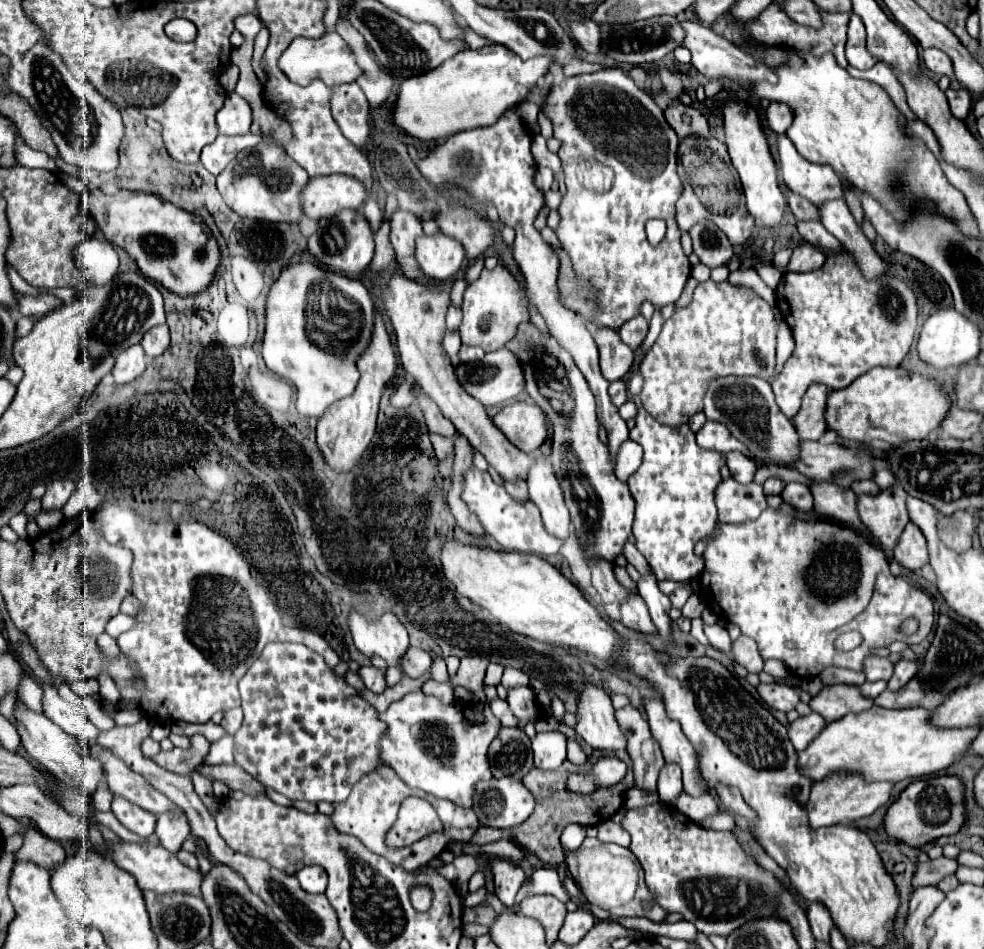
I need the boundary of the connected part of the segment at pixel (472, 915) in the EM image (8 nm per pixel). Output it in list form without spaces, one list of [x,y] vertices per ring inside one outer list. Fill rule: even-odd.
[[[476,906],[471,908],[464,908],[462,922],[464,925],[466,920],[469,920],[469,923],[477,923],[489,927],[494,923],[497,917],[498,914],[494,911],[491,906]]]

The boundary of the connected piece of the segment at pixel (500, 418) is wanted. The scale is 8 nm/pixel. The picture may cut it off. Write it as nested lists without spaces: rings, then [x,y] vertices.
[[[511,402],[493,416],[493,424],[515,444],[521,452],[537,450],[547,438],[547,420],[537,404]]]

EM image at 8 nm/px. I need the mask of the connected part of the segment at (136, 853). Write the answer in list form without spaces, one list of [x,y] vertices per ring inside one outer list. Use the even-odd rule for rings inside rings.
[[[117,842],[111,844],[113,850],[113,860],[119,868],[131,872],[139,884],[141,890],[153,890],[153,892],[193,892],[201,886],[201,876],[199,872],[189,870],[187,866],[183,866],[175,854],[171,854],[169,850],[161,848],[161,846],[151,846],[151,844],[127,844],[127,842]]]

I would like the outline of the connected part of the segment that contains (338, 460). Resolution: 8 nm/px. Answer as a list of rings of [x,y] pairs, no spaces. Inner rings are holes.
[[[375,310],[375,324],[373,324],[373,334],[369,340],[369,346],[363,350],[363,354],[357,358],[357,368],[361,372],[359,384],[355,392],[343,400],[337,400],[329,406],[325,416],[319,418],[317,424],[317,444],[329,462],[337,472],[347,472],[357,464],[365,448],[369,448],[371,438],[375,434],[375,422],[377,422],[377,408],[379,408],[379,398],[385,388],[385,384],[393,378],[397,370],[397,356],[391,344],[391,336],[385,328],[383,316],[379,310]]]

